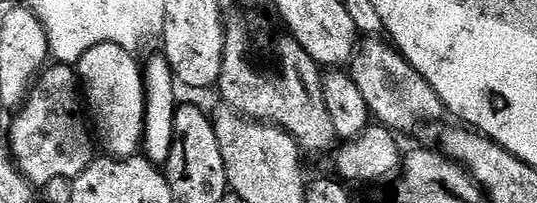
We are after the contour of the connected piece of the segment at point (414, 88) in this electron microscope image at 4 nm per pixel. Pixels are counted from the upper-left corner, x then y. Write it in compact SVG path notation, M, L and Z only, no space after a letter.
M366 38L358 44L353 58L350 59L348 71L352 82L356 82L356 87L360 89L360 94L364 102L368 102L368 110L371 117L381 127L390 129L395 134L401 132L414 132L417 128L422 128L425 124L430 124L433 120L438 120L444 116L442 100L432 90L432 86L426 81L411 64L404 59L401 52L394 47L393 43L385 42L378 38Z

